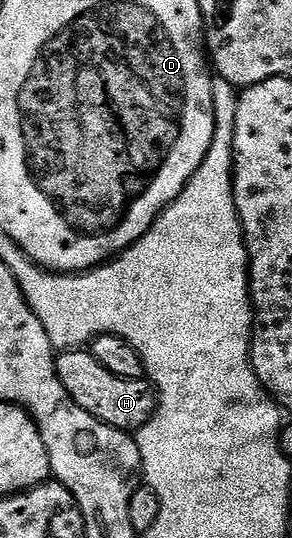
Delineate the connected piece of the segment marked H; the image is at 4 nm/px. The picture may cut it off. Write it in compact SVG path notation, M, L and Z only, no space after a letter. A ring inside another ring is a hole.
M80 348L77 350L64 350L56 357L55 367L57 368L57 376L61 380L61 384L65 384L65 392L69 392L69 396L81 408L85 408L85 412L89 412L89 416L97 416L97 420L101 420L105 424L109 424L118 430L128 432L137 432L145 424L149 424L149 420L154 417L157 407L157 391L150 381L143 378L122 378L121 376L113 376L113 372L109 372L109 368L105 368L95 357L91 355L90 349Z

